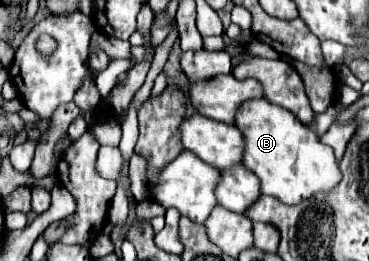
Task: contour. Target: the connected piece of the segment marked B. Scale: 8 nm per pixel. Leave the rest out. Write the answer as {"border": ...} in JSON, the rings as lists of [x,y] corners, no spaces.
{"border":[[[249,99],[239,105],[235,125],[243,133],[243,165],[261,181],[261,193],[273,195],[287,205],[295,205],[313,193],[333,189],[341,179],[337,159],[329,145],[323,145],[315,133],[293,113],[269,103],[267,99]]]}

